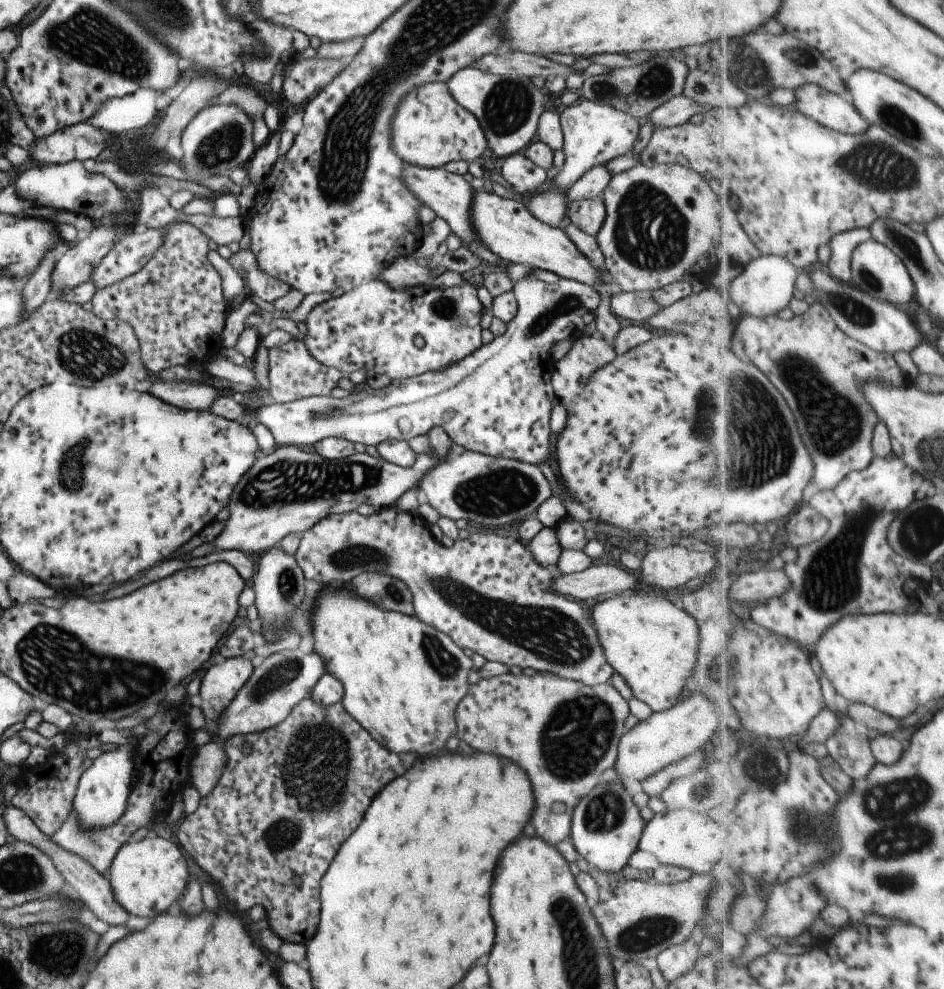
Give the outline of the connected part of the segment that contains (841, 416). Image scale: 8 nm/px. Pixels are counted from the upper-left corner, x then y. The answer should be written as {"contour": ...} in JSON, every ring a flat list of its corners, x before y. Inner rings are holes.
{"contour":[[816,301,806,313,795,315,791,320,785,320,779,314,737,317,735,332,739,348,746,359,759,366,775,382,775,386,787,394,787,402,791,402,791,410,795,410,795,416,799,418,799,426,803,426,803,440,807,446,811,446,811,454,815,454,815,491,837,486,850,472,866,469,874,461,874,432,880,418,867,400,864,385,880,381,892,387,910,386,907,371,899,366,894,354,873,350,848,335,830,312]]}

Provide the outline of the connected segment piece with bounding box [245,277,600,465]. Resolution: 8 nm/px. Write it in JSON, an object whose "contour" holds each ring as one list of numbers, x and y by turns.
{"contour":[[559,277,555,284,549,284,548,282,541,282,540,280,534,278,524,278,523,280,517,281,512,285,512,293,516,300,516,313,515,316,505,323,505,328,503,334,499,336,494,336,491,342,487,344,480,344,477,350,474,350,471,354,464,356,458,361,449,363,446,367,441,367,437,370,427,371,426,373,406,378,406,379,393,379,387,386,380,389,372,389,371,387,360,387,356,388,352,393,348,393,344,398,336,399,332,398,330,395,313,395,302,399,297,399,286,403,273,403,272,405,262,405,256,402,250,406,248,417,246,417,245,422,248,424,253,424,255,422,261,422,263,426,268,428,275,442,279,445,293,445,294,447,303,448,303,446,311,446,315,444,318,440,327,437,341,437,349,442,360,442,364,445,375,446,381,441,387,439,397,439,400,441,407,442,413,437,418,437,425,435,429,429,434,429,439,427,443,432,450,438,451,442,462,446,465,451,475,451,478,453,485,453,486,455,491,455,494,457,512,458,518,461,523,461,524,463,529,463,530,465,538,465,541,460,547,462,547,457,549,456,549,411,551,407,557,402,557,398,553,392,550,383,550,373,554,360,549,354,549,348,559,340,574,340,583,336,583,330,585,326,590,322,594,321,594,316,596,313,596,308,599,304,599,295,597,291,587,284,582,282,577,282,576,280,571,280,569,278]]}

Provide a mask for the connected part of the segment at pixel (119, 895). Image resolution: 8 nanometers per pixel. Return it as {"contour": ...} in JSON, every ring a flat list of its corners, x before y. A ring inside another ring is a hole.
{"contour":[[147,835,138,842,124,842,112,858,105,876,115,902,129,914,153,918,165,912,181,899,189,870,177,845,169,839]]}

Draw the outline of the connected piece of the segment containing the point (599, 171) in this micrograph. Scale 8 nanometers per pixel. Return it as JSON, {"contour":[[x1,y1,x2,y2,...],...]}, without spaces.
{"contour":[[609,163,594,164,583,174,577,177,566,188,564,195,568,201,577,199,590,199,600,196,600,192,607,186,609,179,613,176,608,169]]}

